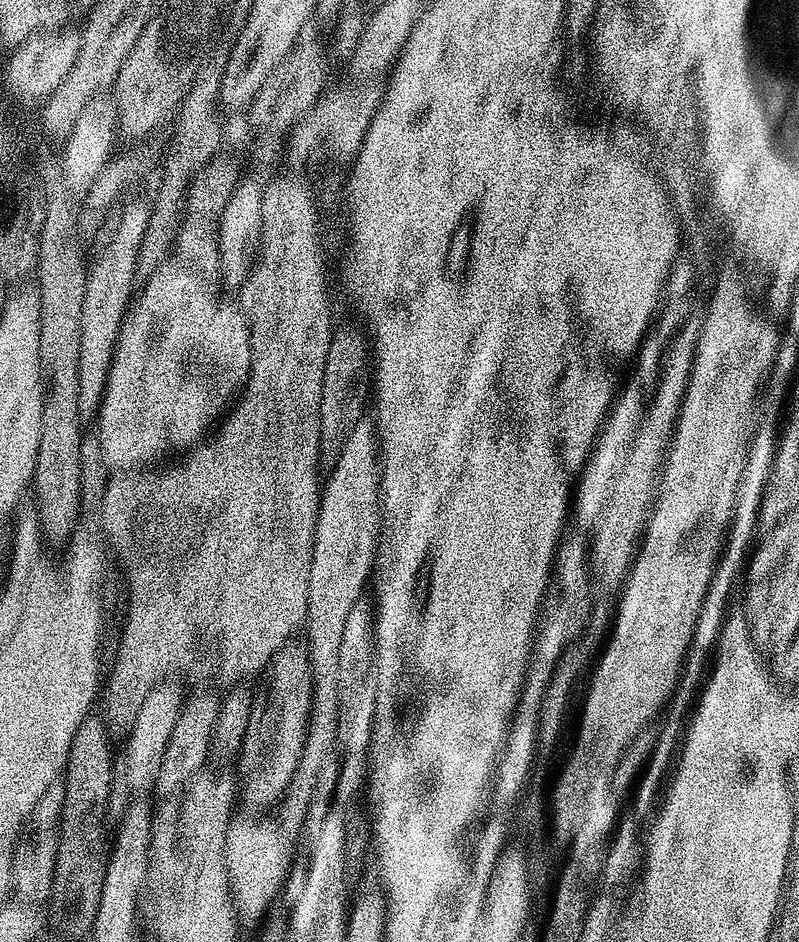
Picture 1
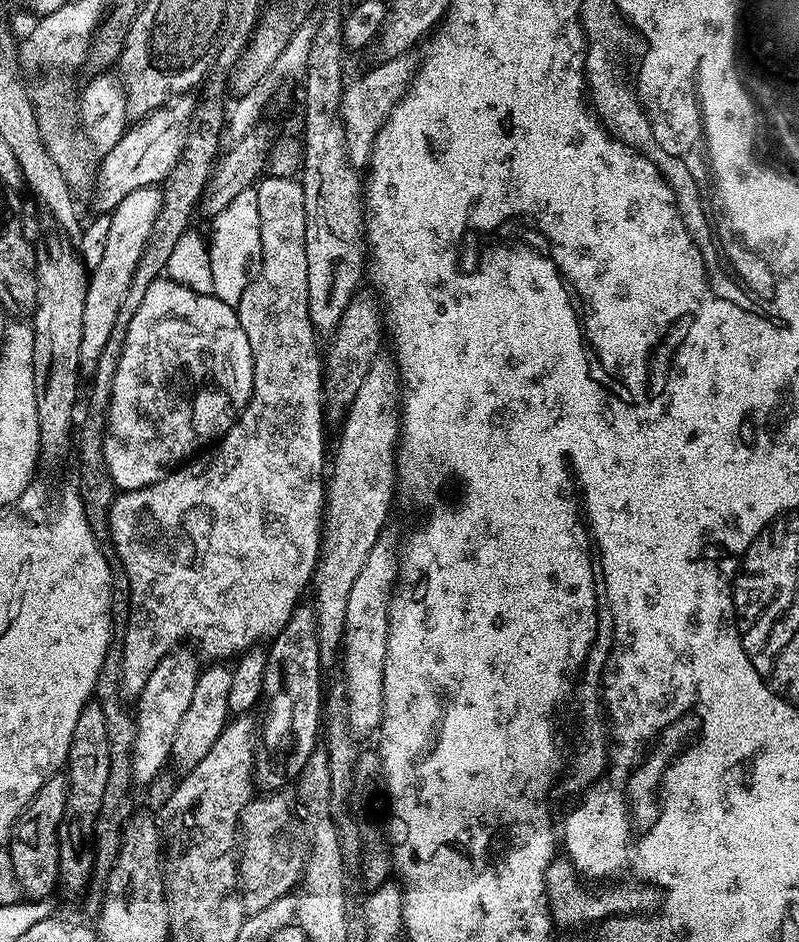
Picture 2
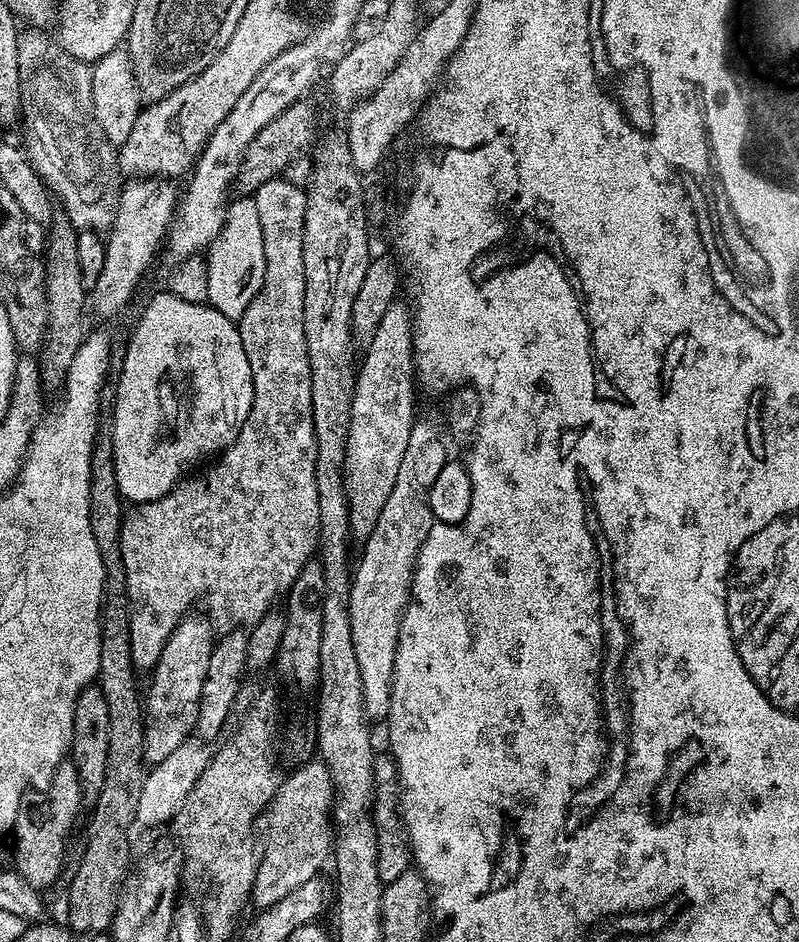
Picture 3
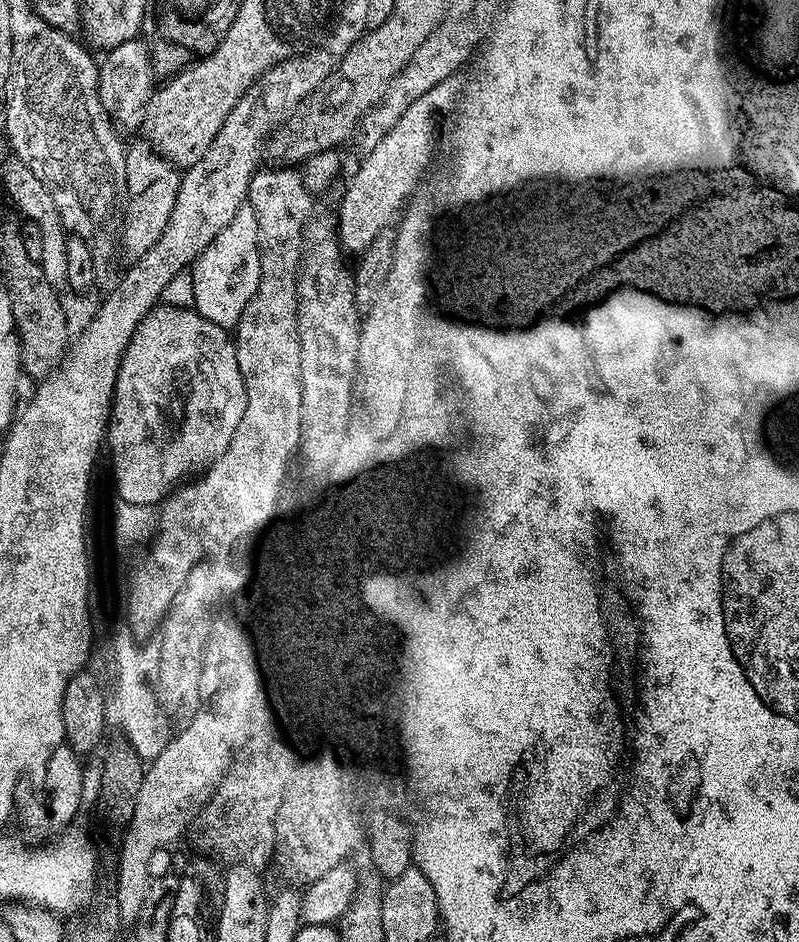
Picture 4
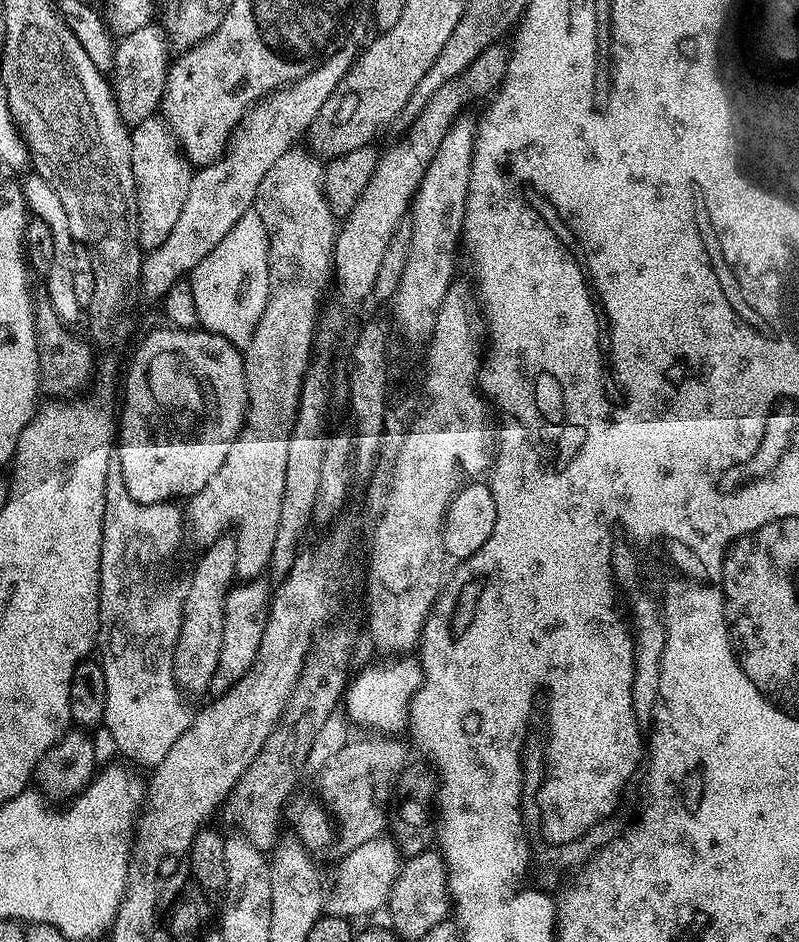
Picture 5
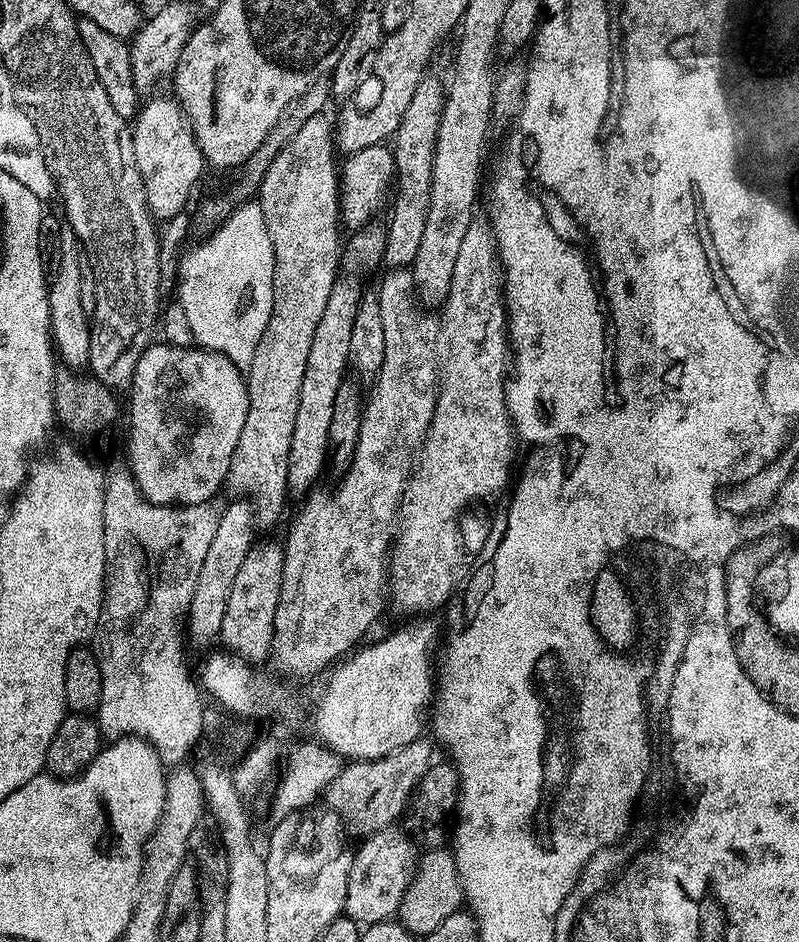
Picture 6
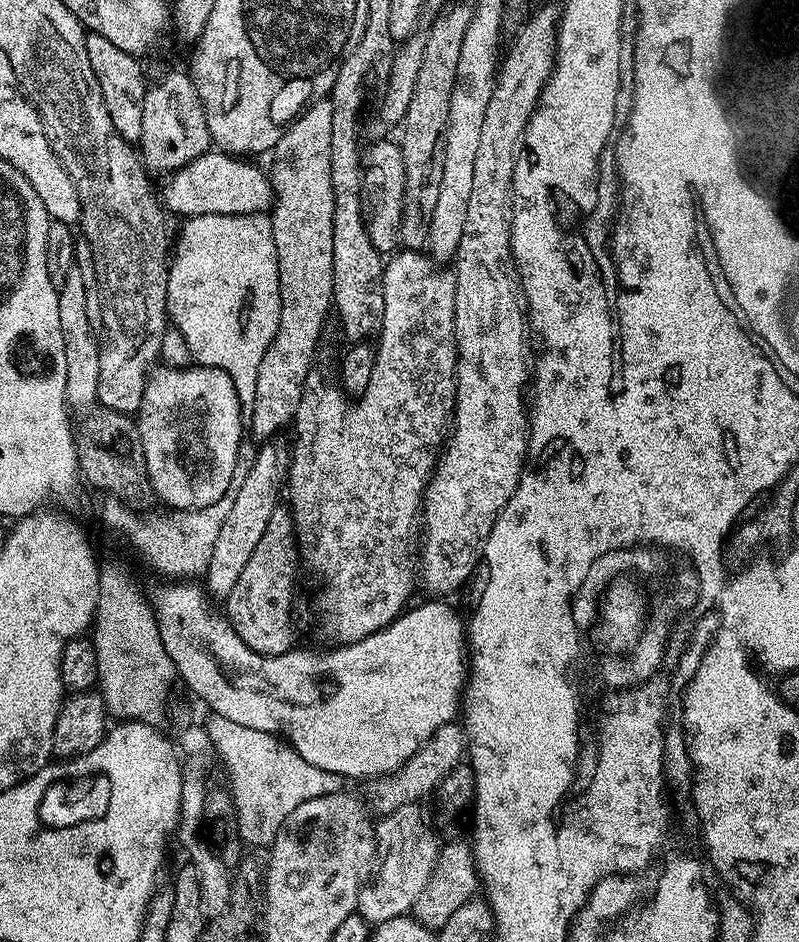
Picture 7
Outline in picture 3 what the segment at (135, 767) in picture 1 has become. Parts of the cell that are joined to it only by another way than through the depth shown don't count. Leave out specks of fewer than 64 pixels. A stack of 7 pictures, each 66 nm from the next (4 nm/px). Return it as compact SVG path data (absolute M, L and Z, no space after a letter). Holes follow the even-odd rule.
M189 614L170 634L160 655L160 661L151 669L152 685L146 692L146 727L144 729L144 763L151 766L163 760L184 741L189 739L196 724L198 706L202 694L202 682L206 682L206 666L210 666L210 654L214 643L213 625L207 615Z

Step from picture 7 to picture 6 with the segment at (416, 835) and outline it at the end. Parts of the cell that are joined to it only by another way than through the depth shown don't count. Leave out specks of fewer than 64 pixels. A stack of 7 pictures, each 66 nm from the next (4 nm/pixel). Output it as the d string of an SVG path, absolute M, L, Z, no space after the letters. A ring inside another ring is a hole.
M400 826L387 828L367 837L361 843L364 845L355 849L348 879L346 915L361 926L377 924L395 917L400 911L400 903L416 875L418 863L417 841L405 832Z

